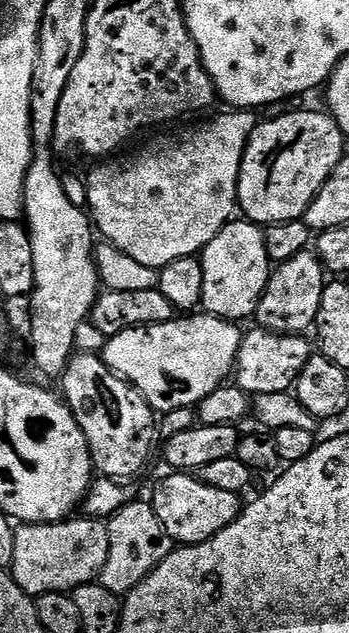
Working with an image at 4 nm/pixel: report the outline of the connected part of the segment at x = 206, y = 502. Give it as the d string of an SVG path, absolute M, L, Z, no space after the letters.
M171 472L168 475L168 478L160 480L159 487L149 495L149 501L172 543L199 546L237 520L241 509L240 495L221 492L221 488L213 488L199 481L191 472Z

